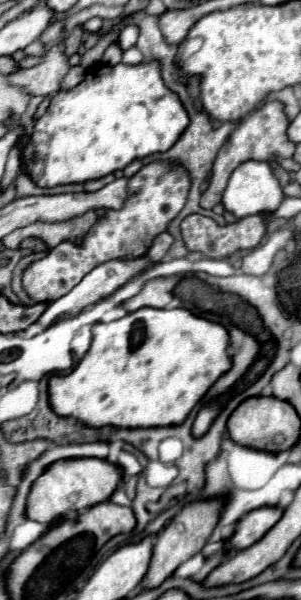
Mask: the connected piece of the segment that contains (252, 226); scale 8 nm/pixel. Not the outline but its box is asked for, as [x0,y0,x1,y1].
[181,215,267,259]

